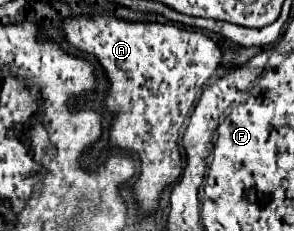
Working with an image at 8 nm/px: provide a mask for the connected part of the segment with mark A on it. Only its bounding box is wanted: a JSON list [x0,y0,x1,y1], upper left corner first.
[63,16,221,214]

